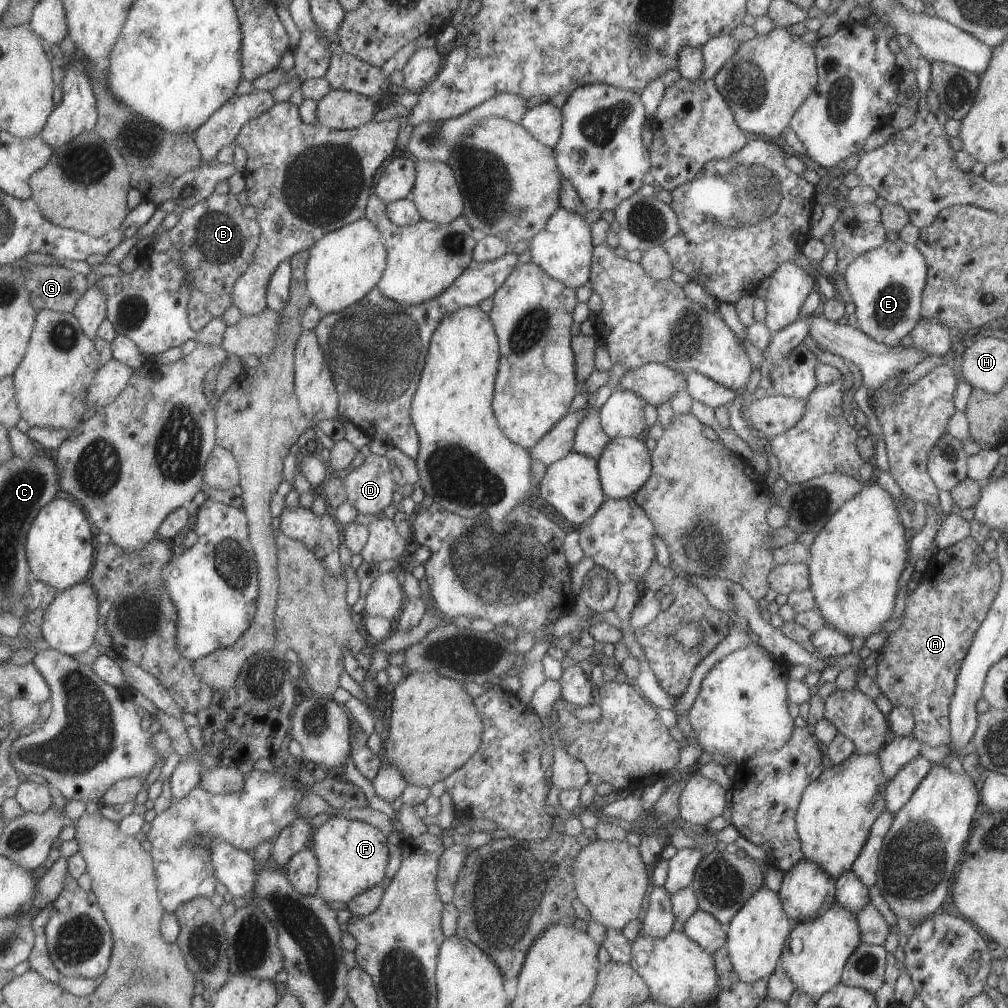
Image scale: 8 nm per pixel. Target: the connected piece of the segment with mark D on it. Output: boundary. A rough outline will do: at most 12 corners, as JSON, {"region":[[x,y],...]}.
{"region":[[370,454],[343,478],[360,514],[393,504],[395,481],[386,456]]}

